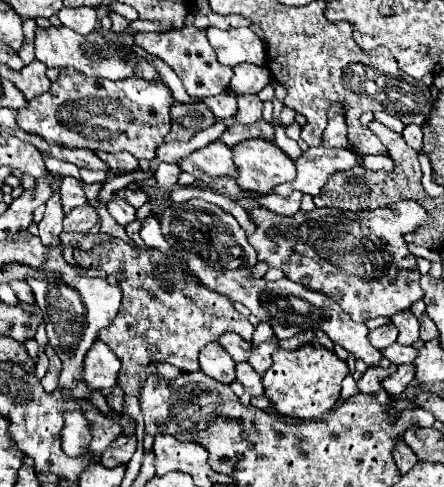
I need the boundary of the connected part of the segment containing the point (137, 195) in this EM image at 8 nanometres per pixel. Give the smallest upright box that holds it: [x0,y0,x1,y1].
[114,188,148,208]

